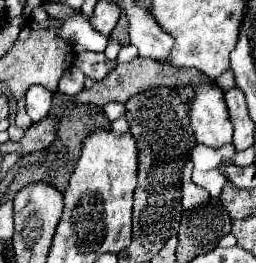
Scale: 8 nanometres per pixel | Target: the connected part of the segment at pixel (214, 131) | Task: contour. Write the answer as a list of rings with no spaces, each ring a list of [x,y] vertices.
[[[195,83],[191,87],[195,91],[195,97],[189,107],[189,119],[197,143],[209,147],[221,147],[231,143],[233,127],[229,121],[223,91],[207,83]]]

